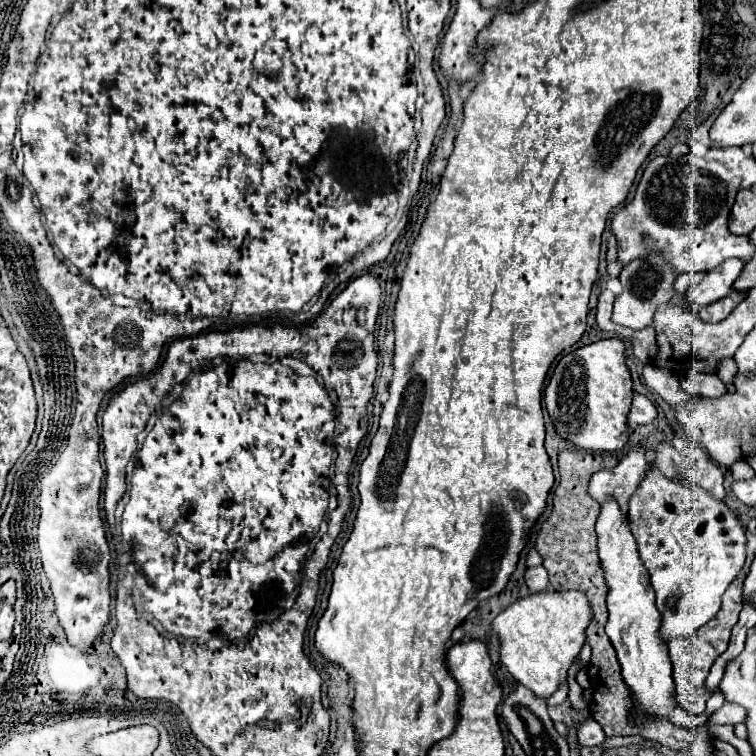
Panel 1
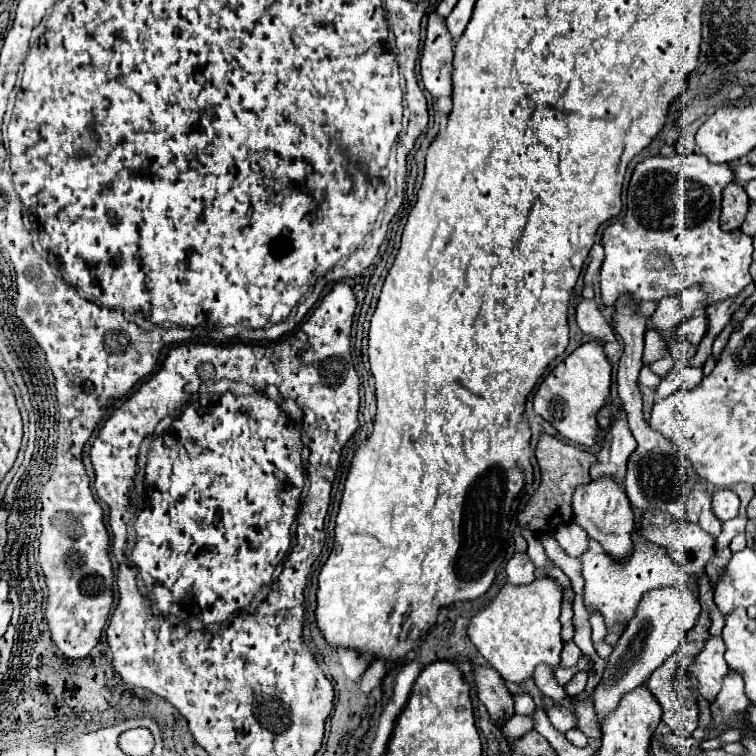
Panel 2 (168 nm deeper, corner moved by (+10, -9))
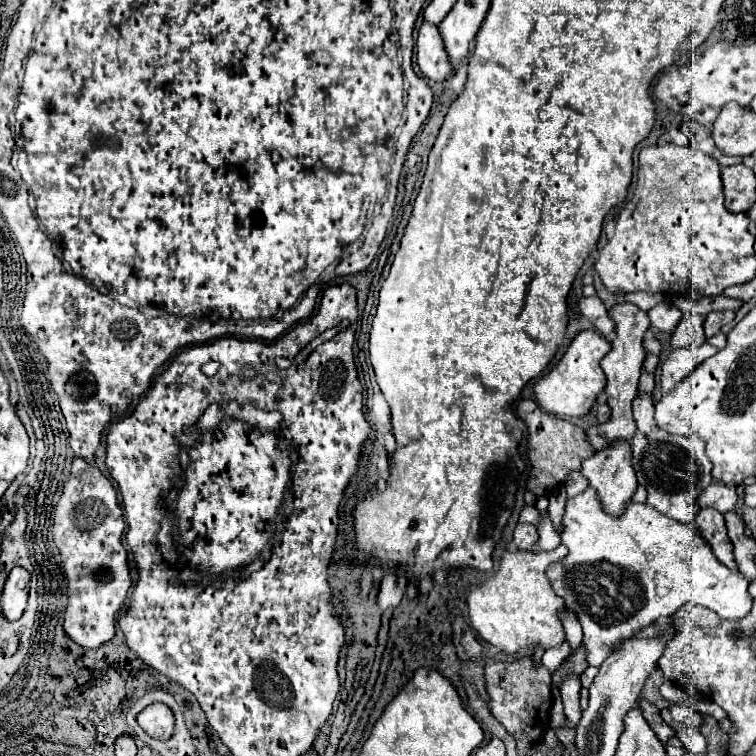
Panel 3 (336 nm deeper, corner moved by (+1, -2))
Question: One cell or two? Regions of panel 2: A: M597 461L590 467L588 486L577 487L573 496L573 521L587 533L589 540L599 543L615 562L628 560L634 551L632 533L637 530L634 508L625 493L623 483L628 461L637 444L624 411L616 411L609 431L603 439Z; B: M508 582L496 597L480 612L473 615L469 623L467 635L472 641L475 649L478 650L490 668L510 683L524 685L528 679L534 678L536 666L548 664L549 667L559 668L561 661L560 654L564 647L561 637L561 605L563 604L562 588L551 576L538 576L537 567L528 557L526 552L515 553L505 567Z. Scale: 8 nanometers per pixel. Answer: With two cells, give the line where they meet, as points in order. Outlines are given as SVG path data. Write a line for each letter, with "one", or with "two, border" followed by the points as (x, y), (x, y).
A: two, border (591, 480), (608, 477), (622, 486)
B: two, border (538, 576), (531, 582), (522, 585), (509, 584)

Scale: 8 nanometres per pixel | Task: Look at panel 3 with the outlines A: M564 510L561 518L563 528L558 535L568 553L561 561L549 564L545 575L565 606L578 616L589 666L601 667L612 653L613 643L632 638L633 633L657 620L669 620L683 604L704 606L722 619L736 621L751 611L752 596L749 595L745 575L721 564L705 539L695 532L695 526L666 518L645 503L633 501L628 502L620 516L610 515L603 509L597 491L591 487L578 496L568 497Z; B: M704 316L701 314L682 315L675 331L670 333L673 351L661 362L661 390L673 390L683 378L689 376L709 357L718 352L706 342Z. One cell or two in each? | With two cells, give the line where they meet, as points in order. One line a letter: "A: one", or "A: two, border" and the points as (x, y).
A: one
B: two, border (705, 341), (697, 346), (688, 345), (673, 349)

